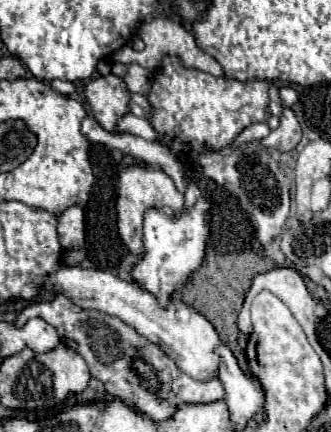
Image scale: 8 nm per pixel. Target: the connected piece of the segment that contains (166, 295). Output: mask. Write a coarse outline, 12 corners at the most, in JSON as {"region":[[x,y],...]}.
{"region":[[211,204],[147,210],[133,278],[167,304],[205,256]]}

